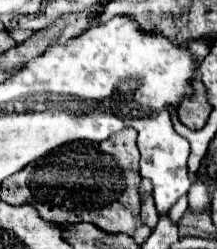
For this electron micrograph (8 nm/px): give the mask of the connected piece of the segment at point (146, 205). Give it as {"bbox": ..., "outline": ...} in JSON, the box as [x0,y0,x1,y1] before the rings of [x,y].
{"bbox":[141,195,159,229],"outline":[[[145,195],[145,199],[141,199],[141,219],[145,221],[145,225],[149,225],[151,229],[157,225],[159,221],[159,213],[157,213],[157,207],[155,207],[155,201],[153,201],[153,195]]]}

